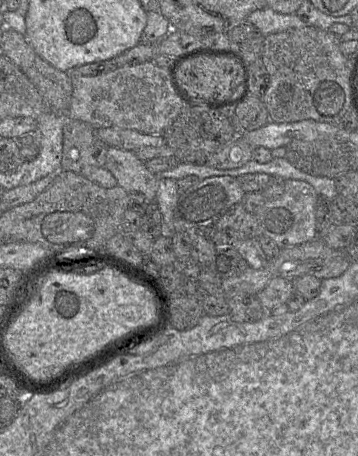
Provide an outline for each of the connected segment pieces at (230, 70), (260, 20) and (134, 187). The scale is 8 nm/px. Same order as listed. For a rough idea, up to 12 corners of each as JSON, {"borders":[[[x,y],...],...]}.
{"borders":[[[230,57],[183,61],[176,79],[188,96],[213,102],[242,83]],[[268,7],[246,19],[264,35],[307,25],[296,13]],[[104,148],[104,168],[154,203],[158,176],[135,152]]]}

